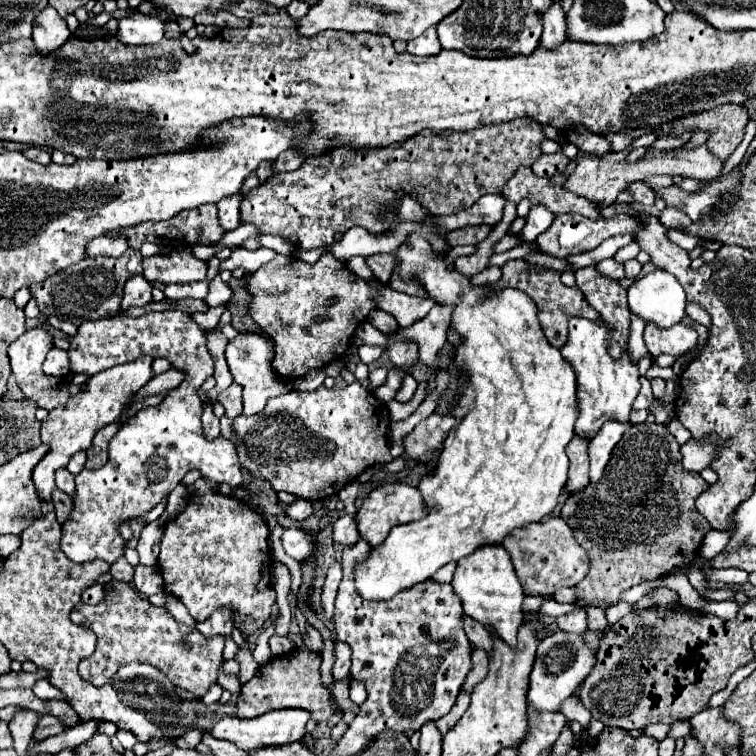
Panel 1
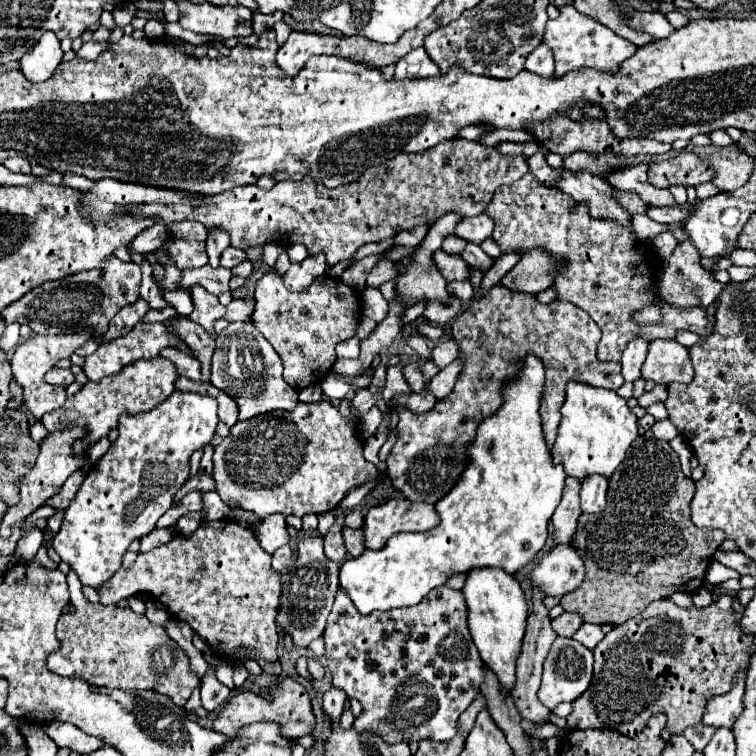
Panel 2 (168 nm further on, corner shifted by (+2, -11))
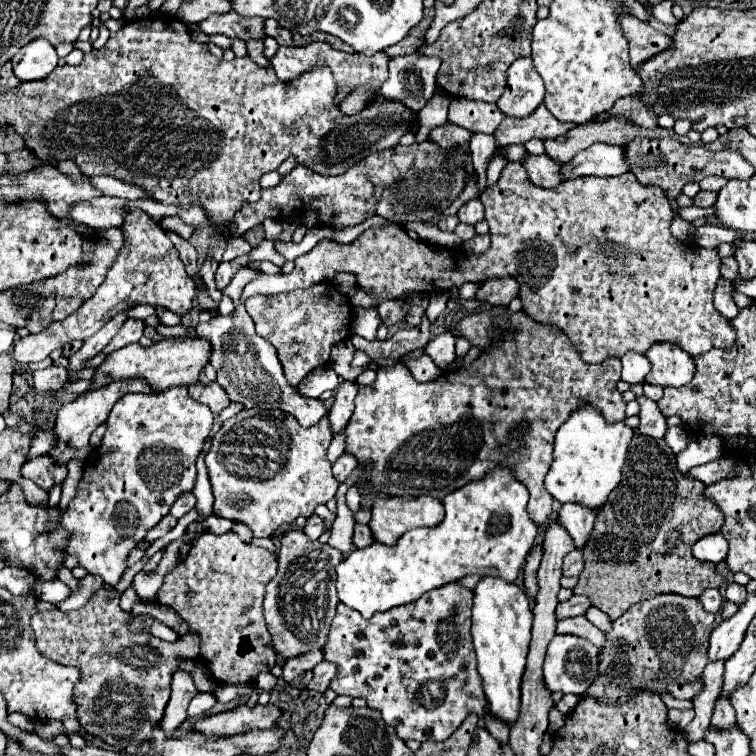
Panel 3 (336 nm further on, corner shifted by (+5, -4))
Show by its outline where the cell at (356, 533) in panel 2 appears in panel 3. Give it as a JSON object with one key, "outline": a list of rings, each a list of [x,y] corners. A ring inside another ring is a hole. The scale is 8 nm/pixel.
{"outline":[[[357,524],[355,526],[355,536],[353,536],[353,544],[355,548],[365,548],[369,544],[373,544],[375,538],[373,538],[373,532],[369,526],[363,526],[363,524]]]}

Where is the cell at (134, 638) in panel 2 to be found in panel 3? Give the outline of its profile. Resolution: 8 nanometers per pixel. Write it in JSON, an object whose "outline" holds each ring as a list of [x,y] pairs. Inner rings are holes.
{"outline":[[[101,588],[91,596],[91,600],[73,612],[39,612],[31,618],[31,626],[37,636],[37,650],[51,658],[53,662],[75,666],[81,672],[79,682],[75,684],[75,702],[81,706],[81,714],[77,716],[81,736],[97,738],[107,744],[109,750],[125,750],[127,746],[141,746],[151,740],[151,728],[163,718],[165,704],[171,696],[171,678],[177,670],[179,658],[199,658],[199,638],[195,634],[185,634],[177,642],[165,642],[151,634],[133,634],[127,628],[127,620],[131,618],[129,612],[119,608],[119,594],[113,588]]]}

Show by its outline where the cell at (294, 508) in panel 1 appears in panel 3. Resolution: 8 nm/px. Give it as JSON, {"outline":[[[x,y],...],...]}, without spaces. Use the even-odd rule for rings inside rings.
{"outline":[[[313,514],[311,518],[307,518],[307,526],[303,530],[311,540],[317,540],[327,530],[327,524],[325,524],[325,520],[321,520],[319,516]]]}

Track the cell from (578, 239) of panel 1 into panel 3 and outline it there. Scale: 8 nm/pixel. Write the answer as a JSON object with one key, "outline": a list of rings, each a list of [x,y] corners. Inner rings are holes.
{"outline":[[[495,278],[481,284],[475,298],[491,306],[509,306],[509,302],[517,296],[517,292],[519,284],[513,278]]]}

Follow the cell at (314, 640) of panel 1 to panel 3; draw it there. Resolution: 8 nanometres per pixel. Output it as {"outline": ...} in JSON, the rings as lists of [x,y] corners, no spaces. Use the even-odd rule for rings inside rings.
{"outline":[[[323,660],[323,662],[319,662],[319,664],[313,668],[313,678],[311,678],[311,682],[307,684],[307,688],[323,694],[323,692],[329,688],[333,676],[335,676],[335,664]]]}

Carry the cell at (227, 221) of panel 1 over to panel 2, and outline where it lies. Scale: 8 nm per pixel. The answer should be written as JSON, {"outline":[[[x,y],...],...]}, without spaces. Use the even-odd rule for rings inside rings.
{"outline":[[[214,227],[210,229],[208,233],[208,241],[206,241],[206,247],[208,247],[208,257],[210,257],[210,265],[212,267],[218,267],[218,259],[220,259],[220,253],[230,245],[230,235],[226,235],[226,231]]]}

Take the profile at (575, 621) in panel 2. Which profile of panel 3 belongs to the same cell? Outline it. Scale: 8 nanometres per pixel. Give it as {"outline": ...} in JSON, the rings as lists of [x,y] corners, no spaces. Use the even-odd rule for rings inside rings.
{"outline":[[[571,596],[569,600],[565,602],[559,602],[557,604],[557,618],[569,618],[569,616],[579,616],[579,614],[585,614],[591,606],[591,600],[589,596]]]}

